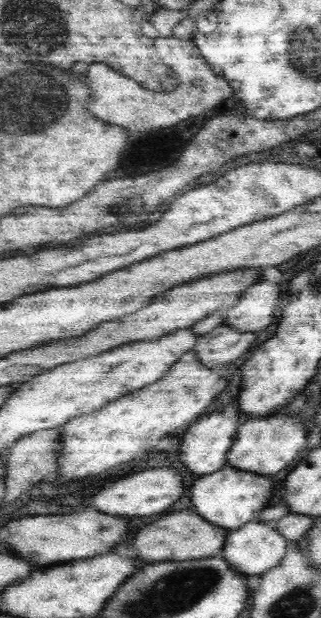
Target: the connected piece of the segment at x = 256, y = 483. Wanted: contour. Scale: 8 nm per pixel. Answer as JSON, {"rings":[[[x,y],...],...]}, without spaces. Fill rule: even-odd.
{"rings":[[[229,464],[209,476],[199,478],[191,488],[191,502],[195,511],[213,524],[219,524],[228,530],[238,529],[258,519],[261,510],[268,507],[273,494],[273,480],[241,469],[229,468]]]}

